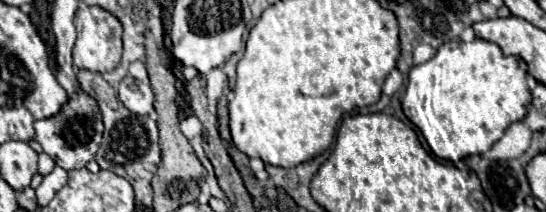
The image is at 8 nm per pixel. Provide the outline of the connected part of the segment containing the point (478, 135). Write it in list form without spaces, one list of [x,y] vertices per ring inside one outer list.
[[[474,39],[472,43],[452,41],[440,45],[430,61],[410,69],[402,111],[422,131],[436,157],[456,163],[468,155],[486,153],[504,135],[508,125],[524,119],[530,99],[530,89],[526,85],[526,63],[520,57],[504,57],[494,43],[484,39]]]

